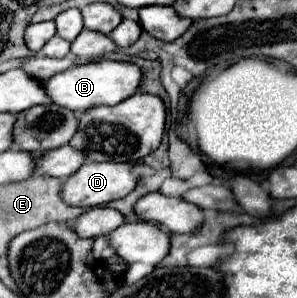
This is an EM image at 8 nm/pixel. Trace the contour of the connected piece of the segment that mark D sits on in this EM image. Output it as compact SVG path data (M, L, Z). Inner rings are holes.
M86 162L62 186L62 198L70 206L86 206L86 208L94 208L100 204L108 204L112 200L120 200L128 196L140 180L140 176L134 172L134 166L136 164L132 162L122 162L122 164L120 162Z

